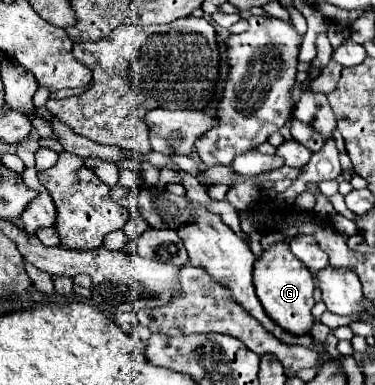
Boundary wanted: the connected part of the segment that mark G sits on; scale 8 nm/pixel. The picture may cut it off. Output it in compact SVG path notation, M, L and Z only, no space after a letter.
M275 243L267 251L263 251L263 257L255 261L253 283L255 283L257 297L263 303L263 309L267 311L267 315L271 315L271 319L275 319L275 323L279 323L279 327L283 327L285 331L291 331L293 335L311 333L315 281L307 271L307 267L303 267L303 263L295 255L291 255L287 243Z

